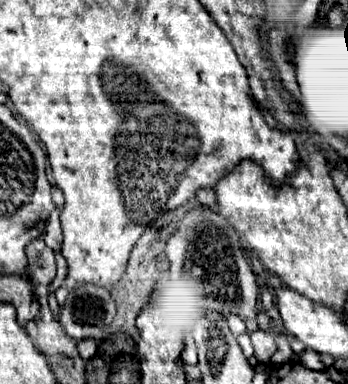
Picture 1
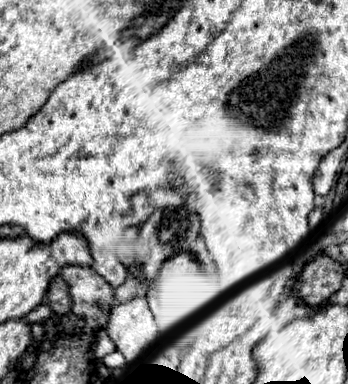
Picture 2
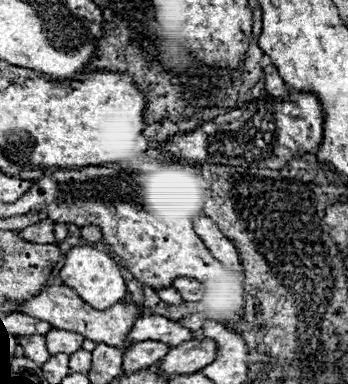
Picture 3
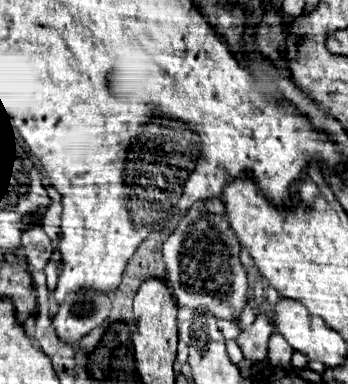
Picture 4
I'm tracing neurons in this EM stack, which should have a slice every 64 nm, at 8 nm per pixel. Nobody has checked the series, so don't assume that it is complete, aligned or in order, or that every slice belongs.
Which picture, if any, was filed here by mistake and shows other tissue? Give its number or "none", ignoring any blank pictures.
3

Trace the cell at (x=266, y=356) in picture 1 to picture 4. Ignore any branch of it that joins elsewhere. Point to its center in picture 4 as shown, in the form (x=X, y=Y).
(x=254, y=341)

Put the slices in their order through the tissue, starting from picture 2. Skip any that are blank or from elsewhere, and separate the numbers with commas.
2, 4, 1

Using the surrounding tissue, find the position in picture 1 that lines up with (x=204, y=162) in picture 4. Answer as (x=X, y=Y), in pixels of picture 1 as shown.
(x=205, y=160)

